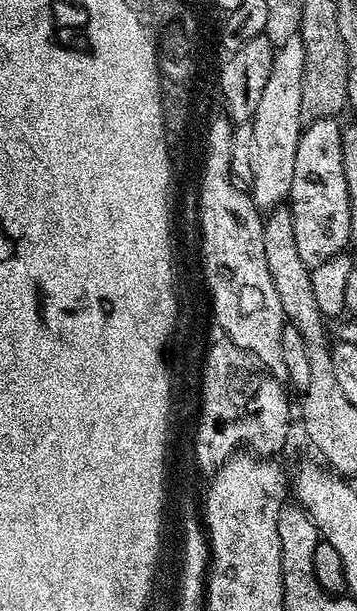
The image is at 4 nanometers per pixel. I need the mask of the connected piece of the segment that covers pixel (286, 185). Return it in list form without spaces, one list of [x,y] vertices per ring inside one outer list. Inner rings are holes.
[[[300,33],[291,36],[284,44],[276,47],[271,76],[259,104],[252,107],[251,114],[251,152],[247,156],[249,174],[253,177],[251,197],[259,208],[276,208],[286,201],[291,192],[291,180],[295,177],[295,151],[299,148],[303,123],[303,40]]]

